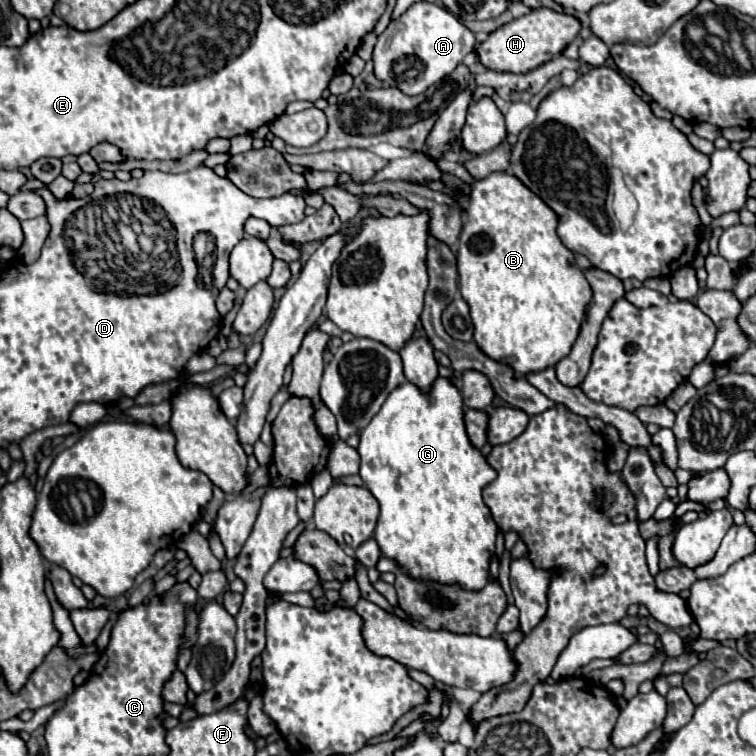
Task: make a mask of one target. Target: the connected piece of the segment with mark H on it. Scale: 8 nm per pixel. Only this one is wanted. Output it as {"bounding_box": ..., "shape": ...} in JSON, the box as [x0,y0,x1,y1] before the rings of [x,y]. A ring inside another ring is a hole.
{"bounding_box":[476,8,580,72],"shape":[[[536,8],[526,16],[520,16],[498,30],[490,32],[486,40],[476,44],[476,56],[482,66],[488,70],[498,72],[528,72],[532,68],[538,68],[540,64],[552,60],[556,54],[560,54],[568,44],[576,40],[580,34],[580,22],[568,14],[554,12],[550,8]]]}

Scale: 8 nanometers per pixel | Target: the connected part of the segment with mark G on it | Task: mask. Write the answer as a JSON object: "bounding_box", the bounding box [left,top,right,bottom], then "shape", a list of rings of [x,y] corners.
{"bounding_box":[360,376,498,590],"shape":[[[438,376],[428,394],[422,394],[410,382],[394,388],[380,412],[360,432],[360,478],[380,504],[374,538],[386,558],[394,560],[410,578],[482,590],[488,584],[488,566],[498,534],[498,526],[482,502],[482,488],[494,480],[496,472],[470,444],[462,406],[460,390],[442,376]]]}

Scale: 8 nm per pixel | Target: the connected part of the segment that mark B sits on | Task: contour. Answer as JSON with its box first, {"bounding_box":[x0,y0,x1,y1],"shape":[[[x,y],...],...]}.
{"bounding_box":[458,172,592,378],"shape":[[[494,172],[488,178],[480,180],[480,182],[472,182],[472,194],[470,194],[470,206],[468,206],[468,214],[466,214],[466,222],[464,228],[460,232],[460,240],[458,240],[458,274],[460,274],[460,294],[466,300],[468,308],[470,308],[470,318],[474,324],[474,342],[478,344],[478,348],[490,356],[496,362],[508,364],[514,370],[514,378],[524,378],[530,372],[540,372],[544,368],[554,366],[556,362],[560,362],[564,356],[568,356],[572,344],[578,338],[580,332],[580,324],[584,320],[586,314],[586,306],[592,298],[592,290],[588,280],[584,278],[584,272],[576,268],[574,264],[574,254],[560,242],[558,234],[556,234],[556,226],[558,226],[558,216],[554,214],[552,208],[548,208],[534,192],[530,192],[514,174],[508,172]]]}

